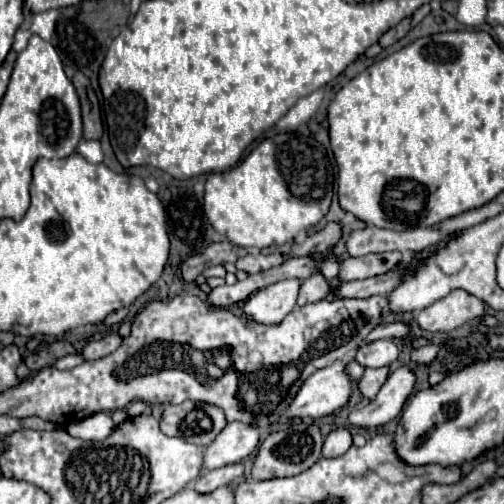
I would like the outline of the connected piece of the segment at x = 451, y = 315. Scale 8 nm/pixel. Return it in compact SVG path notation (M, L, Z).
M454 290L446 298L430 304L428 308L420 310L418 324L422 330L438 332L438 330L454 330L464 322L484 316L484 302L472 296L466 290Z

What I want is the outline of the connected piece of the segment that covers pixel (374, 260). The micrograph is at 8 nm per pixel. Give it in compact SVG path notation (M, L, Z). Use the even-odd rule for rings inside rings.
M382 252L382 254L366 254L360 258L348 258L340 264L338 278L342 282L346 280L358 280L358 278L372 278L386 274L396 264L402 262L400 252Z

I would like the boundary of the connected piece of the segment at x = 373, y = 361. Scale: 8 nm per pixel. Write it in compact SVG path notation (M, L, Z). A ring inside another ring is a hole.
M376 340L362 344L356 352L356 362L364 368L382 368L398 358L398 348L392 340Z

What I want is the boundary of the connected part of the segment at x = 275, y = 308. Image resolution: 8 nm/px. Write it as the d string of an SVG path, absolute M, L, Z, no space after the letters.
M280 280L258 292L244 302L244 314L250 314L256 322L278 324L296 306L300 280Z

